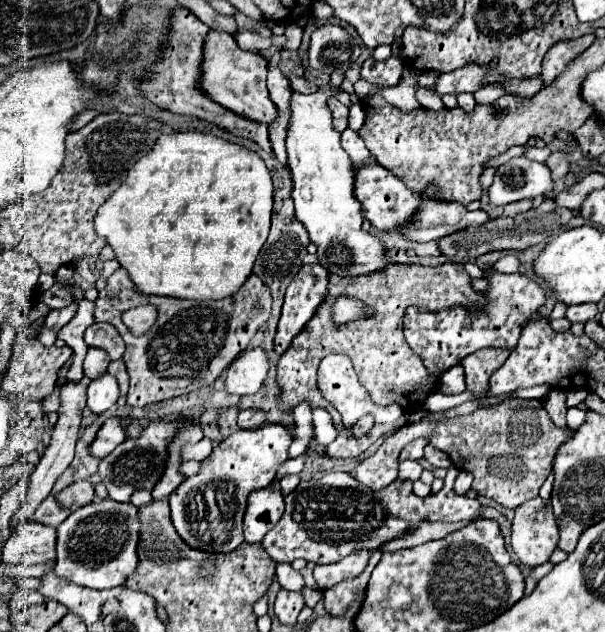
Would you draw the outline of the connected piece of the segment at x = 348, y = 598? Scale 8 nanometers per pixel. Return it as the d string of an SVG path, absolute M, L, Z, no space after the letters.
M330 472L320 480L300 482L298 488L284 498L286 510L280 522L264 536L262 546L274 562L292 562L296 558L314 562L336 562L354 550L368 550L368 568L352 580L340 582L324 592L324 606L330 616L342 616L348 604L366 590L368 578L382 556L382 544L402 538L406 532L418 528L422 520L430 522L460 522L478 516L480 504L474 498L458 496L454 492L454 476L444 478L444 488L438 494L418 498L412 492L410 480L394 480L378 492L364 492L358 480L346 472Z

